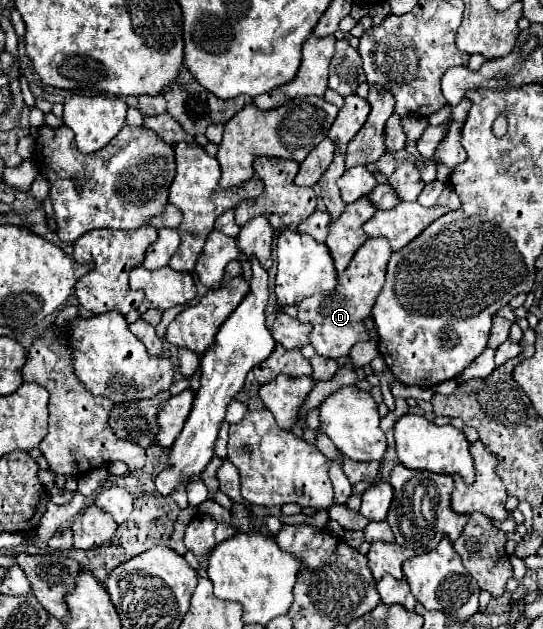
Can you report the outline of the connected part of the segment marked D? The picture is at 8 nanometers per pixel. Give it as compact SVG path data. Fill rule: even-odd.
M368 239L356 251L348 269L342 273L342 285L338 281L336 289L330 295L314 295L298 305L298 321L312 323L314 327L310 333L310 343L318 355L338 359L342 355L348 355L354 343L370 339L368 329L364 327L364 319L370 315L376 297L382 291L390 253L392 249L388 247L388 239Z

